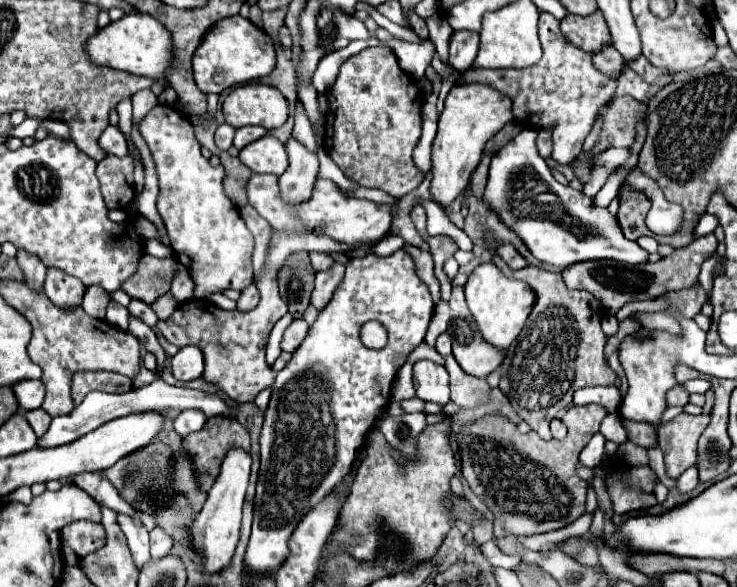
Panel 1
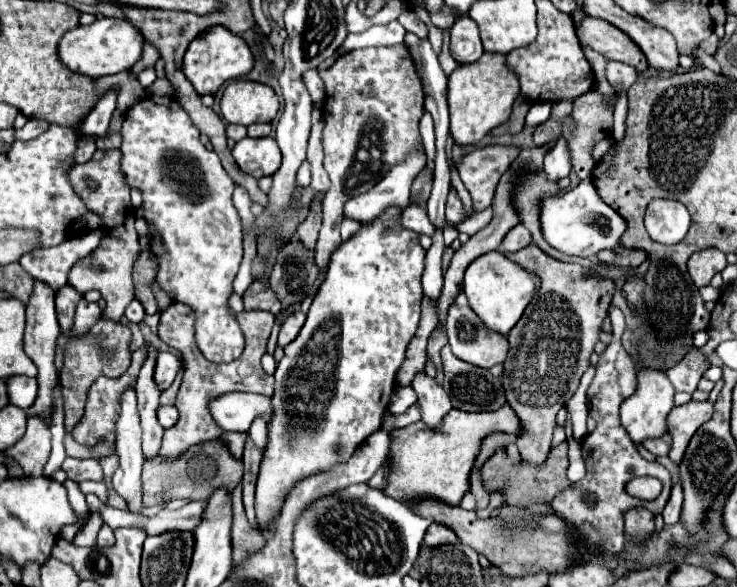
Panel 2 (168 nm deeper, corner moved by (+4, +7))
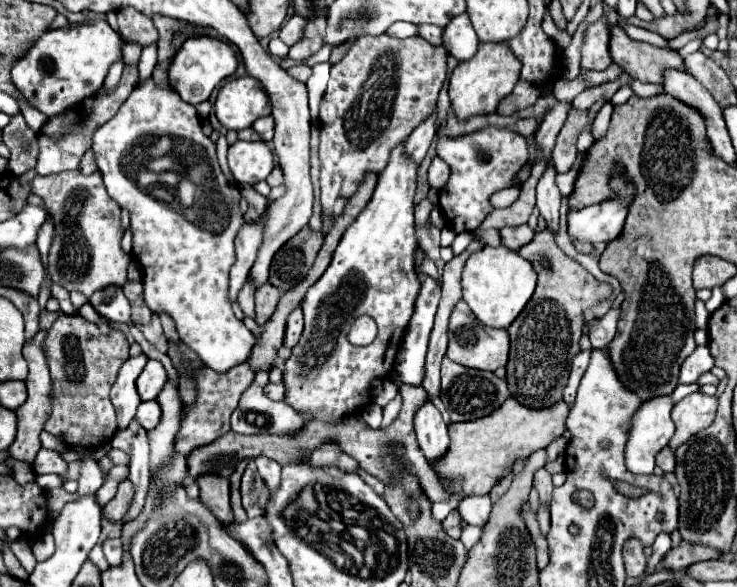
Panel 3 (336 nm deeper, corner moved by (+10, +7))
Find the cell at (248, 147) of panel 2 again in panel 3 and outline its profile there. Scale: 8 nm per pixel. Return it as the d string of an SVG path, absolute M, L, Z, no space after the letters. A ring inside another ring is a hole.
M236 140L228 148L228 168L238 184L254 186L268 178L274 168L274 156L266 142Z

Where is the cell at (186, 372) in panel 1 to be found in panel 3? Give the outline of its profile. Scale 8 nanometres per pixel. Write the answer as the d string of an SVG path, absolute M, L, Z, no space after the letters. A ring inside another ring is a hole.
M150 360L136 380L138 396L142 400L156 400L166 382L166 370L158 360Z

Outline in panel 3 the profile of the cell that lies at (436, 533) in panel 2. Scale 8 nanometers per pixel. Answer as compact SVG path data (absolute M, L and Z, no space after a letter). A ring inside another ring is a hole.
M452 510L452 512L448 514L448 518L442 522L442 524L444 524L444 530L446 530L446 534L458 540L458 538L460 538L460 522L462 522L462 518L460 518L460 512L458 512L458 510Z

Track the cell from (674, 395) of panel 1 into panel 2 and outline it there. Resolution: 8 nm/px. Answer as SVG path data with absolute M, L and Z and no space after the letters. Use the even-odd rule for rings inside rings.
M690 352L674 368L668 368L666 376L672 382L676 392L690 392L692 394L706 368L708 368L708 362L704 362L704 358L700 358L700 354Z

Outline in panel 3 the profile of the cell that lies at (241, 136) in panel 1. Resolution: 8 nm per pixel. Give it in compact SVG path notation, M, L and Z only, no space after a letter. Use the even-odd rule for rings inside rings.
M262 116L262 118L258 118L258 120L252 124L252 128L254 128L266 142L270 142L272 136L274 136L274 118L272 118L272 116Z

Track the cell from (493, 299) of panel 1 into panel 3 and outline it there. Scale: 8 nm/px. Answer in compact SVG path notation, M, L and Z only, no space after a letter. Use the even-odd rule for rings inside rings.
M506 246L482 248L470 254L464 272L462 272L462 292L464 302L470 306L474 316L490 328L508 328L516 316L522 312L526 302L532 298L536 288L536 270L524 260L518 252L508 250Z

